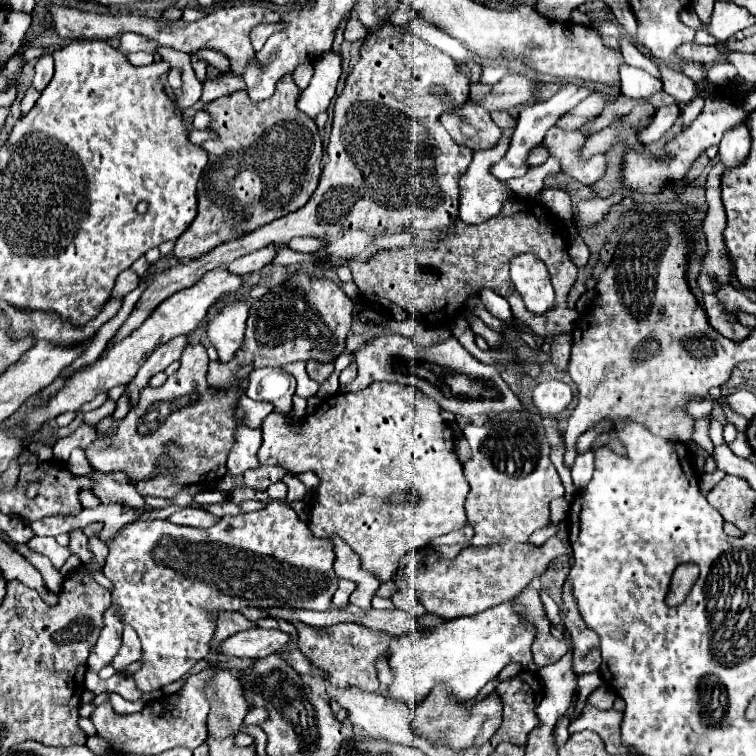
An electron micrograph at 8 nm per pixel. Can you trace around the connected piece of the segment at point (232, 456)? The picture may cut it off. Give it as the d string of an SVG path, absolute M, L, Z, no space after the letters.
M238 424L236 438L238 442L228 454L228 474L230 476L240 476L240 472L260 466L260 462L256 460L256 452L260 450L260 444L262 444L260 428L252 430L252 428Z

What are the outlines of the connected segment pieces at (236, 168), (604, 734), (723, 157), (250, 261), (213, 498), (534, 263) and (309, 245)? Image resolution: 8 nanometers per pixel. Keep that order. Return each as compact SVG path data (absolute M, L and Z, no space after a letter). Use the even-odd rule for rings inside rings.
M282 76L276 84L276 92L262 102L248 100L248 94L244 90L238 90L234 94L222 96L214 102L210 102L204 110L212 114L212 124L220 134L220 140L216 142L204 142L202 146L208 152L208 166L198 182L198 214L196 220L188 226L188 230L176 240L174 256L178 262L188 262L202 258L204 252L210 252L216 248L216 244L224 244L236 236L244 236L244 232L254 232L256 228L278 220L280 216L286 216L290 212L300 210L312 196L312 192L318 186L318 178L322 172L322 140L318 134L318 128L312 118L304 116L296 108L298 102L298 86L294 82L294 76ZM266 170L266 180L256 172Z
M586 702L580 716L570 722L568 732L574 734L582 730L592 730L602 738L608 754L616 754L622 748L620 746L620 720L622 720L622 712L598 710Z
M744 124L726 132L718 146L718 160L720 160L722 168L728 170L728 168L736 168L736 166L744 164L744 160L748 158L748 152L750 152L750 144L752 144L750 132Z
M278 244L278 246L266 246L264 250L256 250L256 252L244 256L244 258L234 260L234 262L228 266L228 270L230 270L230 272L236 272L236 274L240 274L240 276L250 274L250 272L256 272L256 270L260 270L260 268L264 268L266 264L272 262L272 258L274 258L274 254L276 254L278 248L280 248L280 244Z
M213 490L212 491L205 491L205 492L200 492L194 496L194 504L216 504L216 502L224 502L224 500L228 499L228 495L226 493Z
M520 254L510 264L510 276L532 314L546 314L554 308L554 288L546 266L532 254Z
M292 238L288 246L296 252L316 252L322 246L322 242L318 238Z

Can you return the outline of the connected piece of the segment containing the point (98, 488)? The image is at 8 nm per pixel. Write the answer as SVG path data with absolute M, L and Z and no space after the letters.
M94 472L90 478L96 480L94 494L104 504L124 504L124 508L140 508L144 510L144 498L136 492L134 482L128 480L126 474L102 474Z

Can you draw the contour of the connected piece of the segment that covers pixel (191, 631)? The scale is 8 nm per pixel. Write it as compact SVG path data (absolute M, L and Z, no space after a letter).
M268 502L260 512L244 516L224 516L212 528L186 528L168 520L134 522L120 528L110 544L110 554L104 564L104 574L112 582L112 604L120 604L118 616L122 624L130 624L142 640L142 670L134 674L140 690L156 690L180 680L196 660L204 660L214 632L212 612L240 610L244 606L258 608L302 608L324 610L332 606L332 596L338 588L334 572L334 544L312 536L306 522L282 502Z

